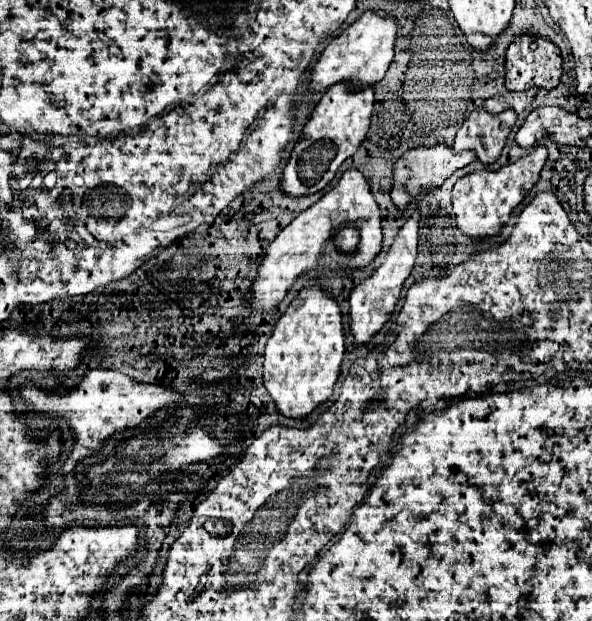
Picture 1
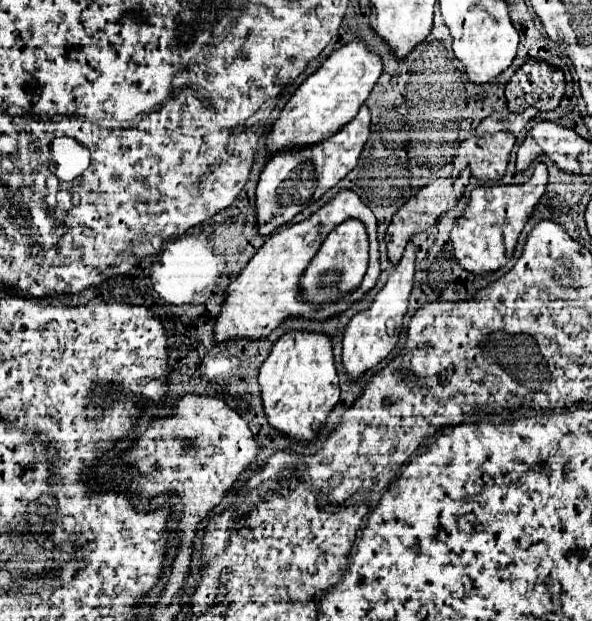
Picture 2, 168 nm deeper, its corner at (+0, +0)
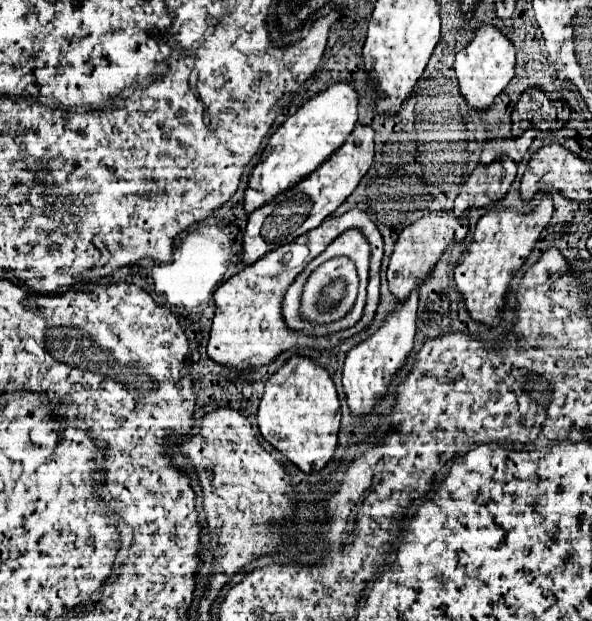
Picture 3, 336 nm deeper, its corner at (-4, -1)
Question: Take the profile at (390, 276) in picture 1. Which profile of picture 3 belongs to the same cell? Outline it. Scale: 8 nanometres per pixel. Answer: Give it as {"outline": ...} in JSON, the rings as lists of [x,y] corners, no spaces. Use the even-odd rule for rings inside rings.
{"outline":[[[413,290],[407,300],[397,302],[395,310],[387,314],[387,318],[373,336],[359,342],[347,352],[343,366],[343,388],[347,394],[347,404],[353,414],[369,414],[371,408],[387,392],[393,374],[405,364],[405,358],[413,348],[415,318],[417,318],[417,292]]]}

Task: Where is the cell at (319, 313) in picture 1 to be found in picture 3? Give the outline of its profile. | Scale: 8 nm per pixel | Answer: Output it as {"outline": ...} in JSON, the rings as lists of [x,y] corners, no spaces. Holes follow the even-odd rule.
{"outline":[[[291,356],[267,382],[259,404],[261,436],[303,472],[321,470],[337,446],[341,404],[329,372],[309,356]]]}

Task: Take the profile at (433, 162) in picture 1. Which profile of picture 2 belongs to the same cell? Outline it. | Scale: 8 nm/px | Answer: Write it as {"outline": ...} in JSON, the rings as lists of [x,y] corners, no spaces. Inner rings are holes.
{"outline":[[[467,169],[457,177],[449,177],[449,179],[435,179],[431,185],[419,189],[393,217],[389,229],[387,229],[387,235],[385,235],[385,243],[387,243],[387,255],[389,255],[389,261],[393,265],[397,265],[403,257],[403,251],[405,251],[405,245],[413,239],[413,235],[421,233],[421,231],[427,231],[429,227],[433,227],[437,223],[437,219],[441,215],[445,215],[449,209],[453,209],[457,205],[457,201],[463,197],[465,193],[465,187],[469,185],[469,173]]]}

